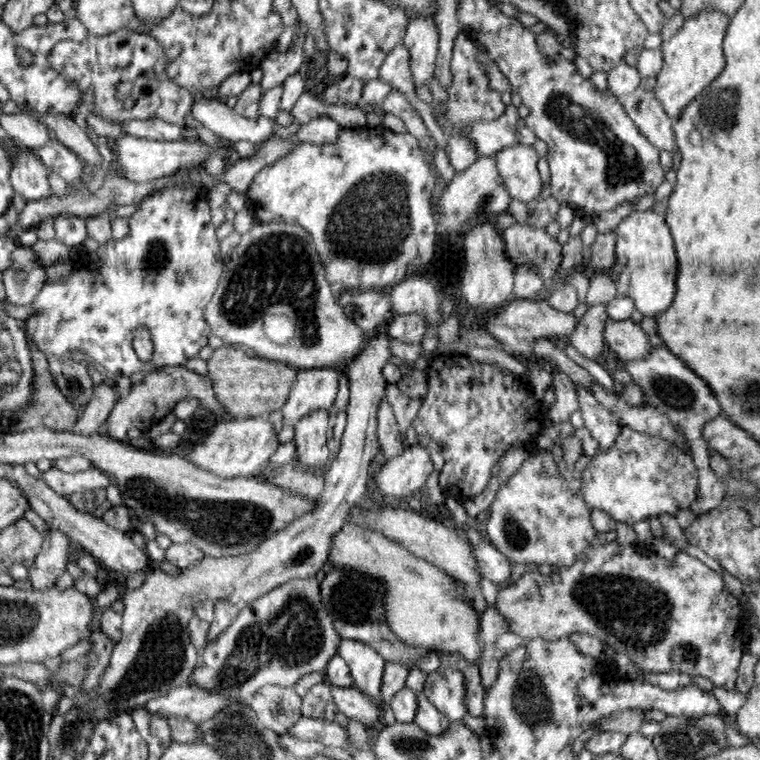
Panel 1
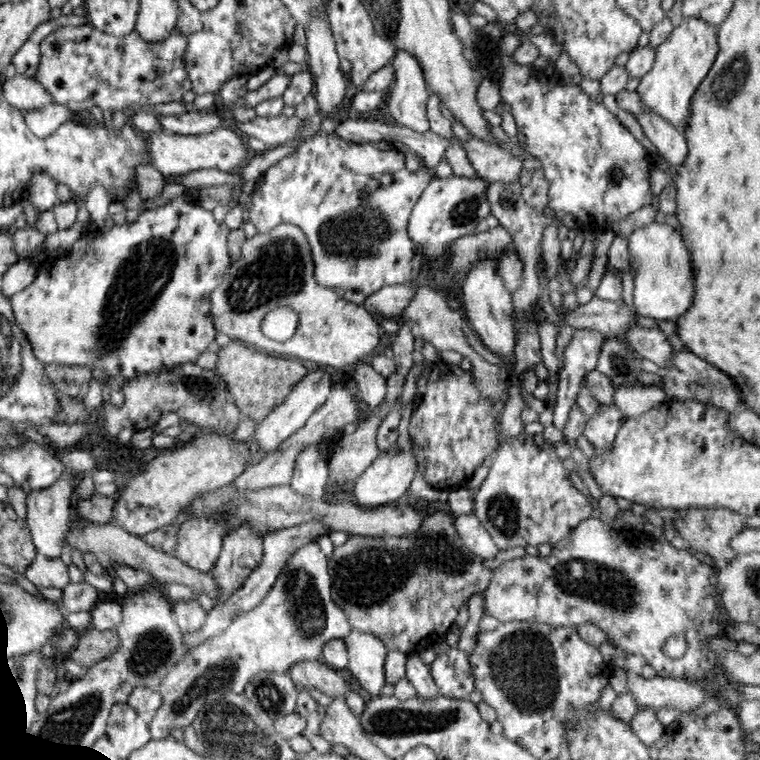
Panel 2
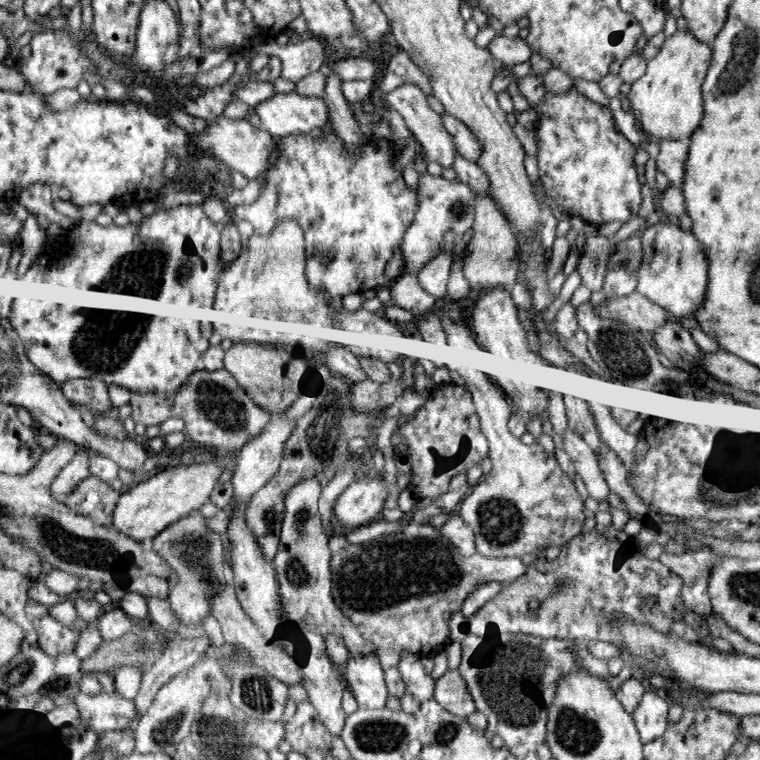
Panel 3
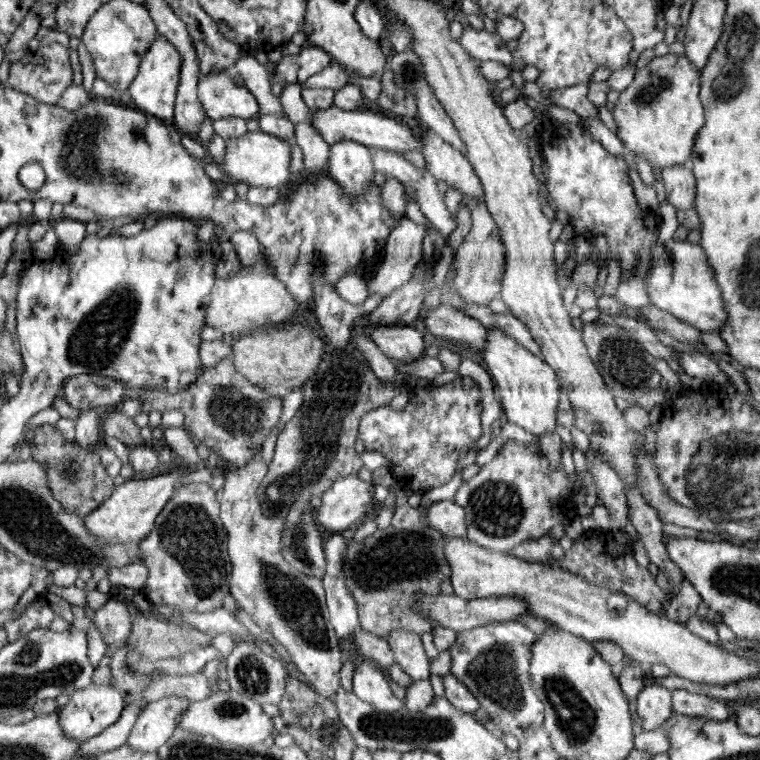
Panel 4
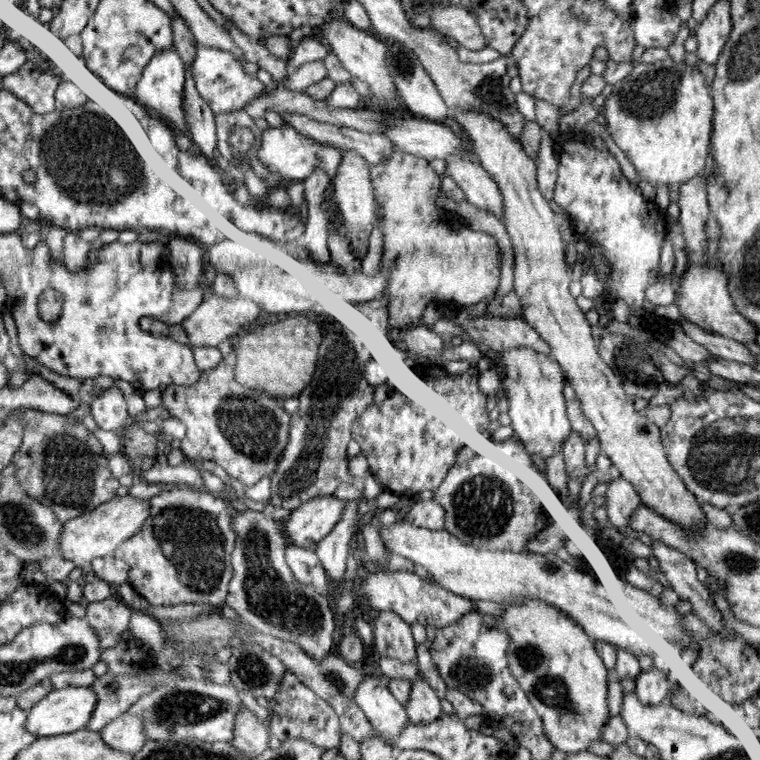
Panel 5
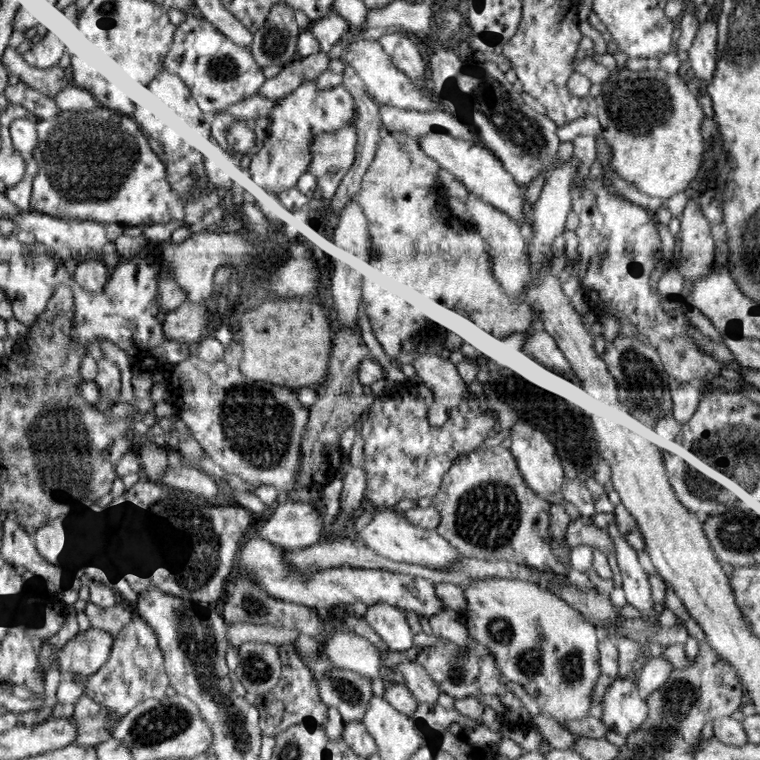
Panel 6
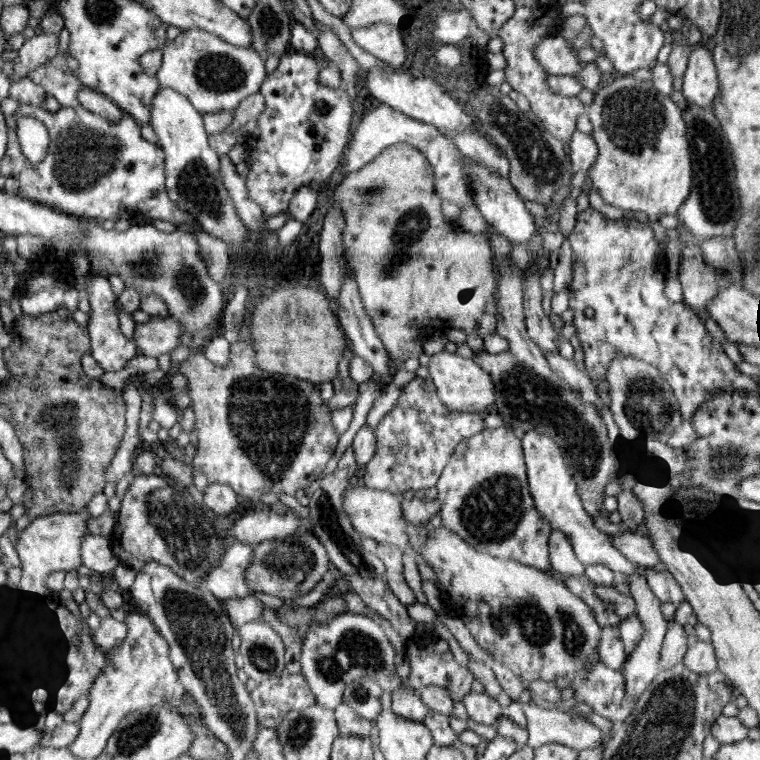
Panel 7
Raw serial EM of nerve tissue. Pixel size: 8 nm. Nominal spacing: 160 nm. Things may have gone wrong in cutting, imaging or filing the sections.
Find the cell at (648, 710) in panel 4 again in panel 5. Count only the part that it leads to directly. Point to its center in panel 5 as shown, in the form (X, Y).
(652, 687)

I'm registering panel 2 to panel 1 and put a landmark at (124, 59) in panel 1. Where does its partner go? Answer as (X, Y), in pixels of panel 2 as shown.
(130, 51)

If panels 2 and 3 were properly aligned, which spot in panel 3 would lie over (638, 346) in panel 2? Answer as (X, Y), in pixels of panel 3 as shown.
(641, 338)

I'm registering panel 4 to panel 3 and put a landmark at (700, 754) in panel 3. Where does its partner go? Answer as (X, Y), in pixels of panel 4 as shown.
(700, 753)

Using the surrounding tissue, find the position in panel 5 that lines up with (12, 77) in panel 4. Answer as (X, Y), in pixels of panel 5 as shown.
(6, 80)

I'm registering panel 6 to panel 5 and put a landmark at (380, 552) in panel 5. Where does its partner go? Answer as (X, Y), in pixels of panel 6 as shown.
(380, 555)

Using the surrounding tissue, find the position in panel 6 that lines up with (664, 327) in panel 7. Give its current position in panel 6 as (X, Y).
(667, 322)

